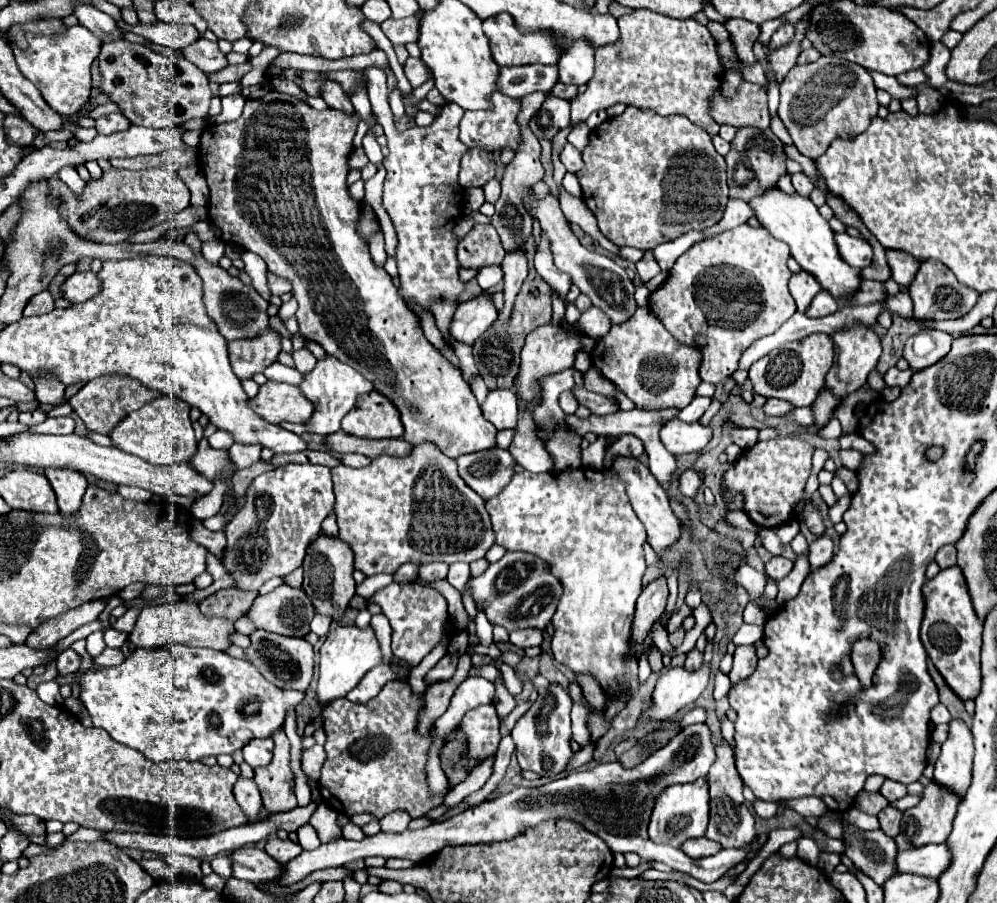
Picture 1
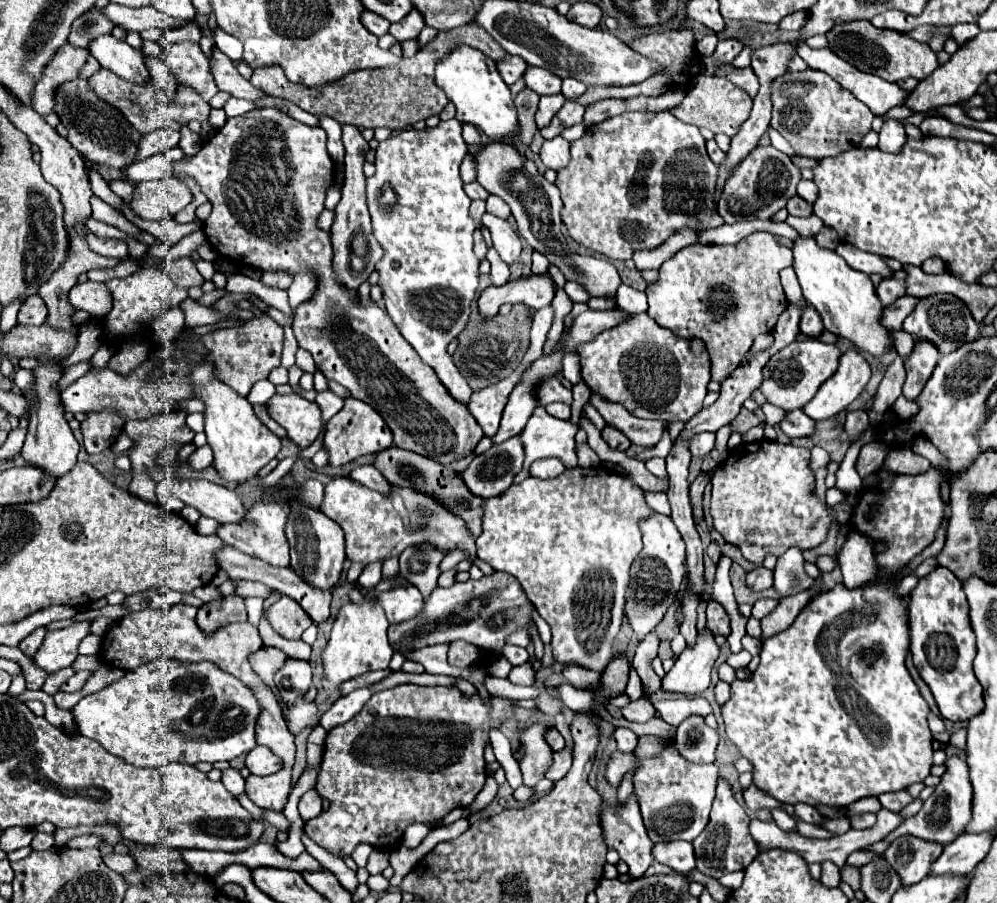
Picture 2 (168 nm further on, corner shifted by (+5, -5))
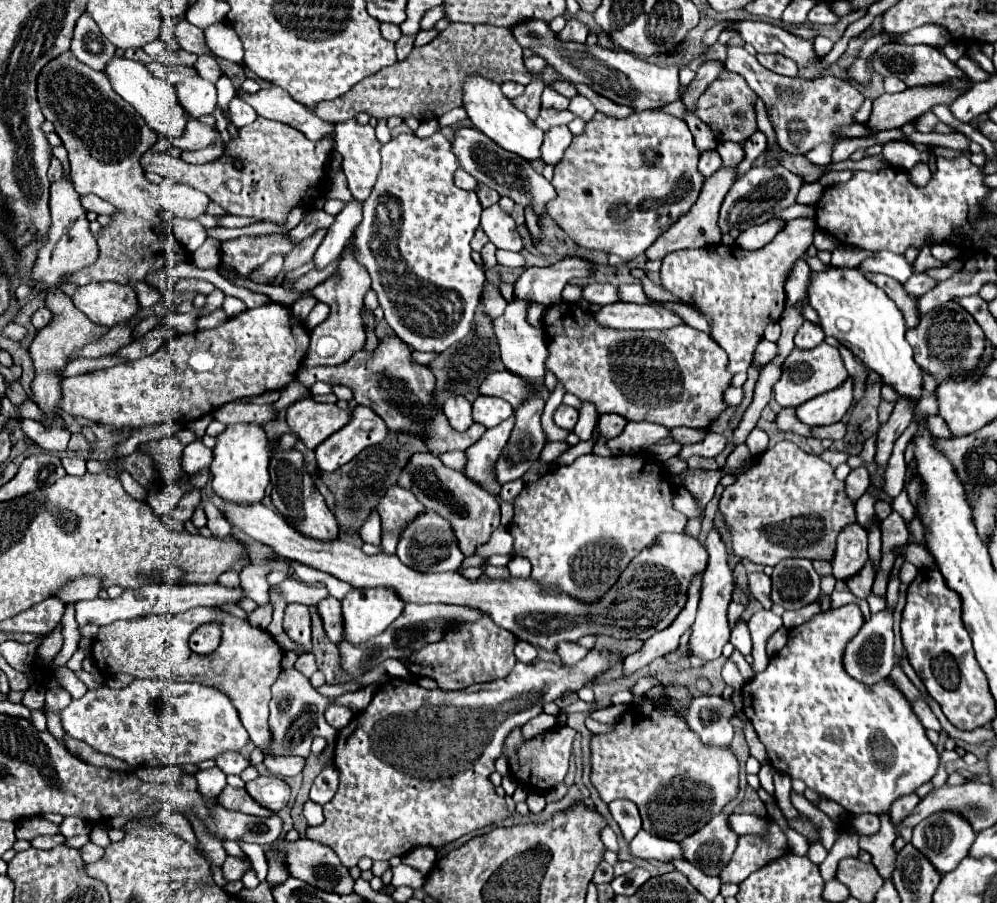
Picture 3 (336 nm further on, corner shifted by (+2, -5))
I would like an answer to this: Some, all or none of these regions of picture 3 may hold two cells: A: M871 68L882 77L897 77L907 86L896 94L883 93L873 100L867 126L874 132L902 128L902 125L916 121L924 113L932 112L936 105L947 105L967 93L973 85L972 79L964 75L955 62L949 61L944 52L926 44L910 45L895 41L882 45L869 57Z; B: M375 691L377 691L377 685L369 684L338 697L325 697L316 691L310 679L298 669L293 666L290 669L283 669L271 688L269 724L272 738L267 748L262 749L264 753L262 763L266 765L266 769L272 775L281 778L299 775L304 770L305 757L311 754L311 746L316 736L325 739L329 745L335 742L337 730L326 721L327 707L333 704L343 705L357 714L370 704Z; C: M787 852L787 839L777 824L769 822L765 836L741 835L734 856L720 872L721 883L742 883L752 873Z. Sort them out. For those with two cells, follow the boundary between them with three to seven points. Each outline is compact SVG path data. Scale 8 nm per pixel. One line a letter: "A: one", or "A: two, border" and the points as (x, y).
A: two, border (965, 76), (954, 77), (940, 84), (907, 87)
B: two, border (264, 754), (302, 755), (304, 757)
C: one

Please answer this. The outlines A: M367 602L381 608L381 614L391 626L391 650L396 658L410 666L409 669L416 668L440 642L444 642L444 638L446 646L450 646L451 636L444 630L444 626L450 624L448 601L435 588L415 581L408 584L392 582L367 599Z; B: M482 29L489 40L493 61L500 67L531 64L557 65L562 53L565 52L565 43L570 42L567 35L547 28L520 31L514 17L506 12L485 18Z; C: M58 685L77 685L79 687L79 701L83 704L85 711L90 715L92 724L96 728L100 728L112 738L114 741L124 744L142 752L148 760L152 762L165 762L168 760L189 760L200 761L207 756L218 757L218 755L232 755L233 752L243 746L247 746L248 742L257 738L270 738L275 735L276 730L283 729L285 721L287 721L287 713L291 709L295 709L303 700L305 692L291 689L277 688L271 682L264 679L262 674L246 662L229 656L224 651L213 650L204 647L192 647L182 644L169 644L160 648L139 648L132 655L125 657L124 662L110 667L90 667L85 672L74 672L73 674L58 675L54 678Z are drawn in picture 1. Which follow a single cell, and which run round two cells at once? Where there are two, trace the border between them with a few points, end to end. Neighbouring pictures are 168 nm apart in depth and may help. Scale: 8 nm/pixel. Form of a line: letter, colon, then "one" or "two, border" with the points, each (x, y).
A: one
B: one
C: one

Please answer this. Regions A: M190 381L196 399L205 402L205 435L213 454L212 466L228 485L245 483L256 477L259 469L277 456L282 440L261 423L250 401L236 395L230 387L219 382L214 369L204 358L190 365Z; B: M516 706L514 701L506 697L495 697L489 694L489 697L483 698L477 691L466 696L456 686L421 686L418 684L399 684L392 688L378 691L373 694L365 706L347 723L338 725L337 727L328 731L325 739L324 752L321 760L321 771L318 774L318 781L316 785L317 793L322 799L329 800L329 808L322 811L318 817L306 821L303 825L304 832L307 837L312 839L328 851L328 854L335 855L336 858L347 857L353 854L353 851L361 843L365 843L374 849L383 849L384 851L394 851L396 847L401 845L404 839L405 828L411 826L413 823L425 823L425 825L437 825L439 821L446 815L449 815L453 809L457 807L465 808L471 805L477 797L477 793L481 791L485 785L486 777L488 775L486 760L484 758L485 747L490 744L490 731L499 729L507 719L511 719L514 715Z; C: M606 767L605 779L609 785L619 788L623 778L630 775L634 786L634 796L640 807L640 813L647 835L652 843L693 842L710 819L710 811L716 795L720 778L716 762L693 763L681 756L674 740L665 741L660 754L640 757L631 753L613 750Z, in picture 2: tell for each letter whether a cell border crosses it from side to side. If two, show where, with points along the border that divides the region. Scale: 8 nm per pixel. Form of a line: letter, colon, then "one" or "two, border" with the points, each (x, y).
A: one
B: one
C: one

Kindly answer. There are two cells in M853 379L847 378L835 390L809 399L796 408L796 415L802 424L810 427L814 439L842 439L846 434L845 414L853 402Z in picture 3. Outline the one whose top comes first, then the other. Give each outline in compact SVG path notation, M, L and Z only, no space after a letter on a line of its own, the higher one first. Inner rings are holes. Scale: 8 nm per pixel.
M847 378L835 390L820 394L817 398L809 399L796 408L796 415L802 424L809 427L829 426L844 421L845 414L853 402L853 379Z
M837 421L829 426L810 427L810 432L814 439L825 440L831 439L832 442L842 439L846 434L846 421Z

